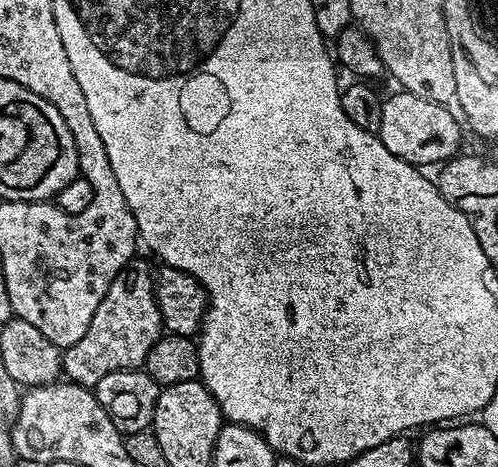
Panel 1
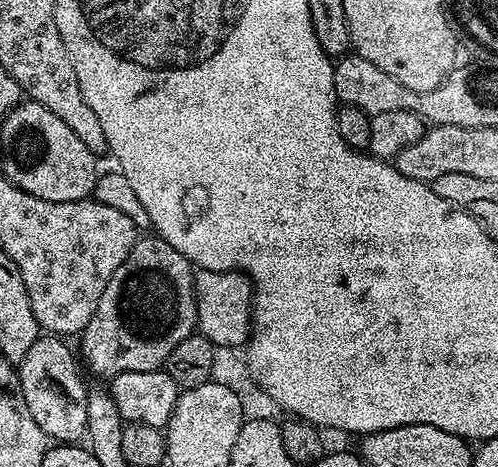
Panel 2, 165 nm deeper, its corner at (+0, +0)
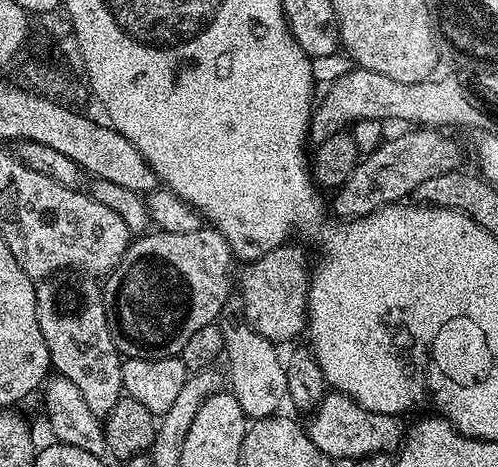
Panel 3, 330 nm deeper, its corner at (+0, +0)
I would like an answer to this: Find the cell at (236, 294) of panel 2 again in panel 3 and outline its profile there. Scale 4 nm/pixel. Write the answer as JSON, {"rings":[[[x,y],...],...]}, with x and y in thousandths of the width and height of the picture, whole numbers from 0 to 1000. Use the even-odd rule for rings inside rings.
{"rings":[[[586,518],[536,540],[518,557],[500,557],[482,582],[482,642],[490,649],[490,677],[508,713],[530,719],[556,741],[612,709],[618,690],[618,604],[622,557]]]}

